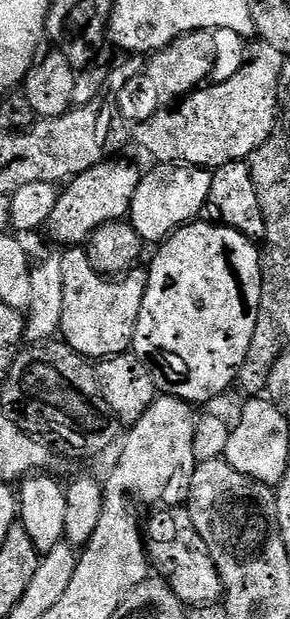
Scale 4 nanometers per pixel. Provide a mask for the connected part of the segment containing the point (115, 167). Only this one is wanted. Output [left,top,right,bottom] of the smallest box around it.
[47,158,143,246]

